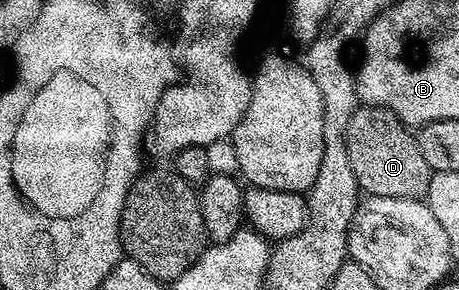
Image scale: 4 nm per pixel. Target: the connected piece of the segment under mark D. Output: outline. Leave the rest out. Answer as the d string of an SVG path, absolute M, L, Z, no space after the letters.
M358 106L351 117L351 125L347 125L347 153L351 156L351 169L355 169L355 181L358 188L366 196L399 197L400 199L421 199L428 196L430 170L427 161L423 161L423 153L419 153L417 136L405 122L386 107Z

